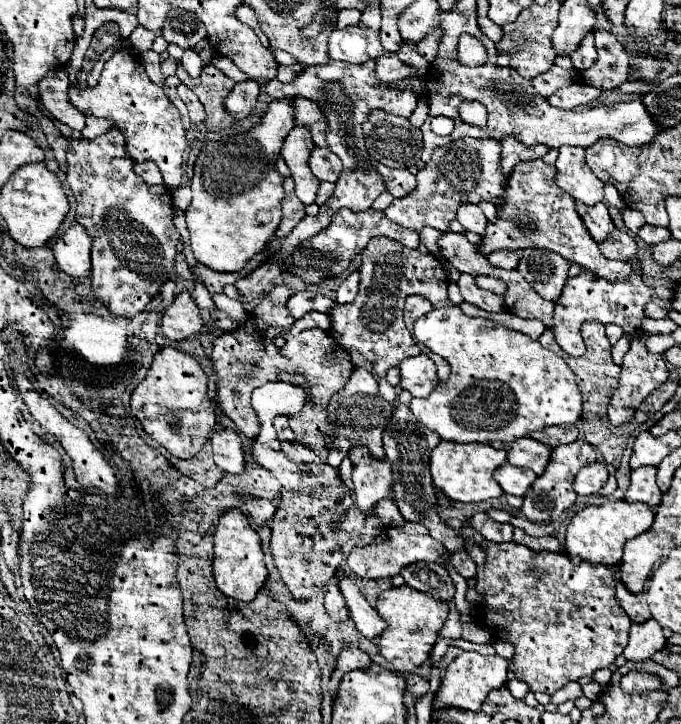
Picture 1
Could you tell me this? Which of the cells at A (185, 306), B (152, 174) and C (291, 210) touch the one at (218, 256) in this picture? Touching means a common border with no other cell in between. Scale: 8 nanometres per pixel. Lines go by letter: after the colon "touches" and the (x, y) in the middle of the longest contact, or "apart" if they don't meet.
A: apart
B: apart
C: touches (281, 207)

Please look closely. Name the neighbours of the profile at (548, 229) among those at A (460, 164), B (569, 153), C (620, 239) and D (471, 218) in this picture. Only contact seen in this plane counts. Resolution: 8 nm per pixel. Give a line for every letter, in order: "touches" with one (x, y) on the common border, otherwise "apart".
A: touches (502, 191)
B: touches (560, 186)
C: touches (609, 258)
D: touches (485, 228)

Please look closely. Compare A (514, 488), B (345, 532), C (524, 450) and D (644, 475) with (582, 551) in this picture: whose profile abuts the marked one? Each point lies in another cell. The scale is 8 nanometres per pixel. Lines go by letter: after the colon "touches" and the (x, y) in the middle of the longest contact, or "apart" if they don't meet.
A: apart
B: apart
C: apart
D: touches (637, 502)

